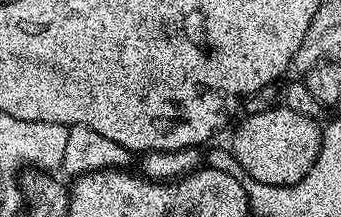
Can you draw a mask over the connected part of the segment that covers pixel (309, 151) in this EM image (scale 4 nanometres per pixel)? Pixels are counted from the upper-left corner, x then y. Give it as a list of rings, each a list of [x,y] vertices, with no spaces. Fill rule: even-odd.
[[[283,104],[271,106],[264,112],[243,117],[230,144],[235,165],[247,177],[262,184],[288,187],[299,183],[311,171],[322,143],[321,127],[310,117],[288,109]]]

